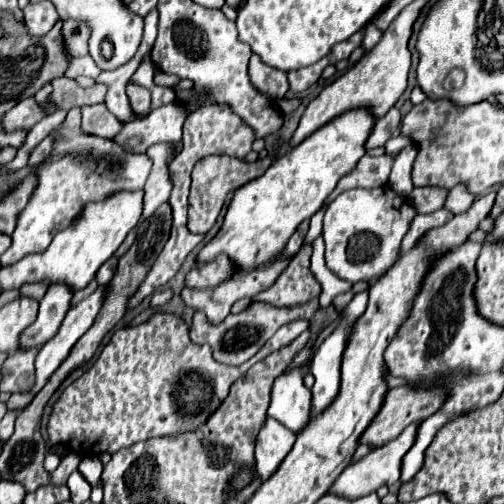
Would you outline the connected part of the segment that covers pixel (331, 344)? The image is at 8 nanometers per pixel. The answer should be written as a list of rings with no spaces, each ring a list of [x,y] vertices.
[[[359,292],[343,310],[341,310],[341,322],[337,324],[337,328],[319,344],[315,356],[313,356],[313,362],[311,362],[311,374],[315,376],[315,386],[313,386],[313,416],[323,412],[331,400],[335,400],[337,392],[339,392],[339,382],[341,382],[341,358],[343,358],[343,352],[349,344],[349,336],[353,334],[353,328],[355,328],[355,322],[361,318],[361,314],[365,312],[367,308],[367,292]]]

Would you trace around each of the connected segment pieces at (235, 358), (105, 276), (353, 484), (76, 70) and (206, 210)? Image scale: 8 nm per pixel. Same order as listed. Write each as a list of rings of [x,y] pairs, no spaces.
[[[309,300],[305,304],[297,304],[297,306],[287,306],[287,308],[277,308],[273,304],[251,304],[247,310],[243,310],[241,314],[229,314],[219,326],[213,326],[207,322],[205,314],[195,312],[193,318],[193,326],[191,326],[191,340],[195,344],[209,344],[213,348],[213,358],[221,364],[229,364],[229,366],[239,366],[245,360],[249,360],[257,350],[261,350],[261,346],[283,326],[289,324],[291,320],[297,318],[305,318],[311,320],[313,314],[319,308],[319,300]]]
[[[113,256],[113,258],[109,258],[101,268],[99,268],[99,272],[97,272],[97,282],[99,282],[99,286],[101,284],[107,284],[111,278],[113,278],[113,274],[115,274],[115,268],[117,268],[117,258]]]
[[[421,422],[409,424],[395,440],[391,440],[391,442],[379,446],[379,448],[373,448],[373,450],[371,450],[367,456],[363,456],[361,460],[349,464],[349,466],[339,474],[339,478],[335,480],[335,484],[331,486],[329,492],[331,492],[331,494],[337,494],[337,496],[345,496],[345,498],[355,500],[355,498],[367,496],[369,492],[375,492],[375,490],[381,488],[381,486],[391,486],[391,484],[395,484],[395,482],[399,480],[399,476],[401,476],[401,460],[403,460],[403,456],[409,452],[409,448],[413,446],[419,424],[421,424]]]
[[[83,56],[83,58],[77,58],[73,62],[69,62],[69,66],[65,68],[63,76],[67,78],[75,78],[79,74],[85,74],[85,76],[91,76],[91,78],[97,78],[101,74],[101,70],[93,64],[93,58],[91,56]]]
[[[277,138],[273,144],[273,152],[265,160],[257,160],[253,164],[249,164],[245,160],[231,158],[231,156],[205,156],[203,160],[199,160],[193,168],[193,174],[191,174],[193,184],[191,184],[191,194],[189,194],[189,230],[193,234],[209,232],[211,226],[215,224],[219,212],[221,212],[221,206],[227,200],[227,194],[235,192],[243,184],[259,178],[277,158],[277,150],[281,148],[281,144],[283,144],[283,140]]]

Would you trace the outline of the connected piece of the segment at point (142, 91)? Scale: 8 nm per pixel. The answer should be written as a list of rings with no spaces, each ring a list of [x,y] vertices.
[[[127,84],[127,98],[132,110],[137,114],[149,110],[151,106],[151,92],[137,84]]]

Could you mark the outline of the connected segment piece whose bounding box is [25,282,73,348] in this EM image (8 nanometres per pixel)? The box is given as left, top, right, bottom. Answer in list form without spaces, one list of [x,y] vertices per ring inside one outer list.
[[[55,282],[49,286],[45,298],[39,304],[39,316],[33,322],[33,328],[25,332],[25,348],[45,344],[57,334],[67,310],[71,308],[71,298],[73,298],[71,286],[63,282]]]

